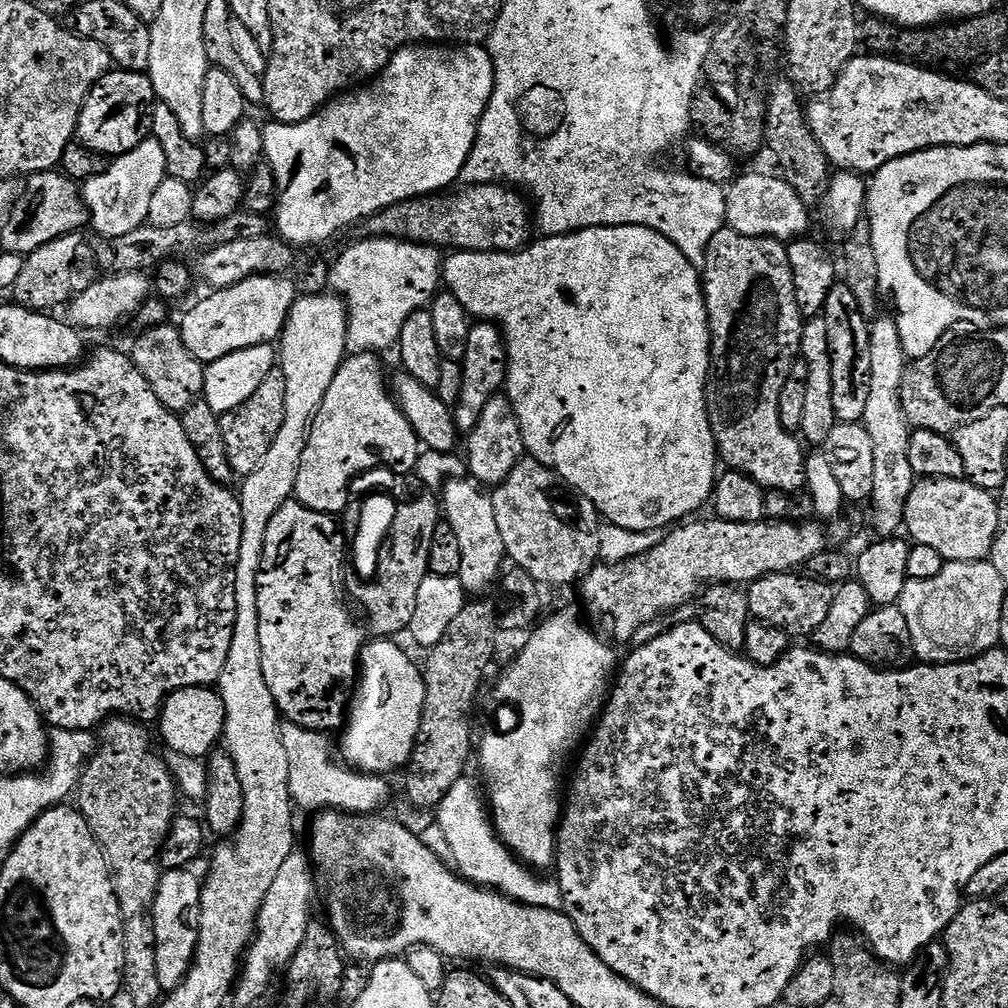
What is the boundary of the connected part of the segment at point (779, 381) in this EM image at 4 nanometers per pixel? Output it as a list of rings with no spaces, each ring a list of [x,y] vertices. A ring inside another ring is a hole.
[[[723,227],[720,232],[714,234],[705,252],[705,266],[702,269],[702,283],[704,286],[704,301],[708,311],[708,321],[712,331],[712,365],[708,371],[708,417],[710,426],[716,435],[716,450],[721,461],[728,463],[727,467],[733,472],[746,474],[754,482],[758,482],[765,490],[773,488],[776,492],[791,494],[803,492],[806,488],[806,452],[800,449],[801,441],[789,429],[782,426],[778,418],[778,397],[782,395],[782,386],[786,386],[786,378],[800,355],[800,343],[802,342],[802,330],[805,317],[800,314],[798,298],[794,298],[794,274],[790,270],[790,258],[788,249],[783,243],[769,236],[747,236],[738,234],[733,228]]]

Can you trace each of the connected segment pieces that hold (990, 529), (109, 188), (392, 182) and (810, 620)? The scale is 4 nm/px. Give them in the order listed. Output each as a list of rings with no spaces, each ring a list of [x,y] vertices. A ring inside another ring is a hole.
[[[920,480],[910,490],[904,528],[915,543],[930,546],[946,562],[984,562],[991,557],[998,534],[1000,505],[991,492],[963,480]]]
[[[147,138],[136,149],[115,157],[106,174],[98,174],[98,178],[83,181],[82,195],[88,208],[91,227],[96,227],[100,238],[111,241],[147,224],[154,190],[162,186],[167,176],[166,154],[155,138]]]
[[[425,42],[419,46],[399,48],[392,55],[388,65],[379,76],[367,81],[363,86],[353,87],[343,94],[331,99],[320,111],[316,112],[306,122],[297,124],[277,124],[268,122],[264,129],[264,160],[272,167],[274,188],[278,195],[274,200],[274,220],[288,224],[290,222],[319,222],[324,224],[326,238],[329,242],[336,240],[339,232],[352,228],[355,224],[363,225],[365,222],[377,216],[379,212],[385,212],[390,206],[401,204],[407,200],[414,200],[421,196],[430,196],[443,193],[452,183],[460,180],[460,172],[466,166],[466,162],[472,153],[472,147],[478,134],[480,119],[488,108],[488,103],[494,90],[496,71],[492,65],[492,53],[487,47],[478,44],[461,44],[459,46],[445,46],[440,42]]]
[[[795,571],[776,572],[772,576],[763,576],[761,580],[753,580],[747,585],[746,591],[748,611],[755,619],[782,628],[789,634],[801,632],[804,638],[811,637],[812,632],[818,630],[818,625],[826,618],[830,605],[834,602],[833,585]]]

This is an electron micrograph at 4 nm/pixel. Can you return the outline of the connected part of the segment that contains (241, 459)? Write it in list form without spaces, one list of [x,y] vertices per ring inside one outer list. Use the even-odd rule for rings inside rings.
[[[275,370],[269,374],[258,390],[247,398],[223,421],[224,441],[228,447],[228,457],[233,473],[237,477],[248,476],[266,458],[270,442],[278,438],[282,422],[286,418],[286,378],[283,372]]]

